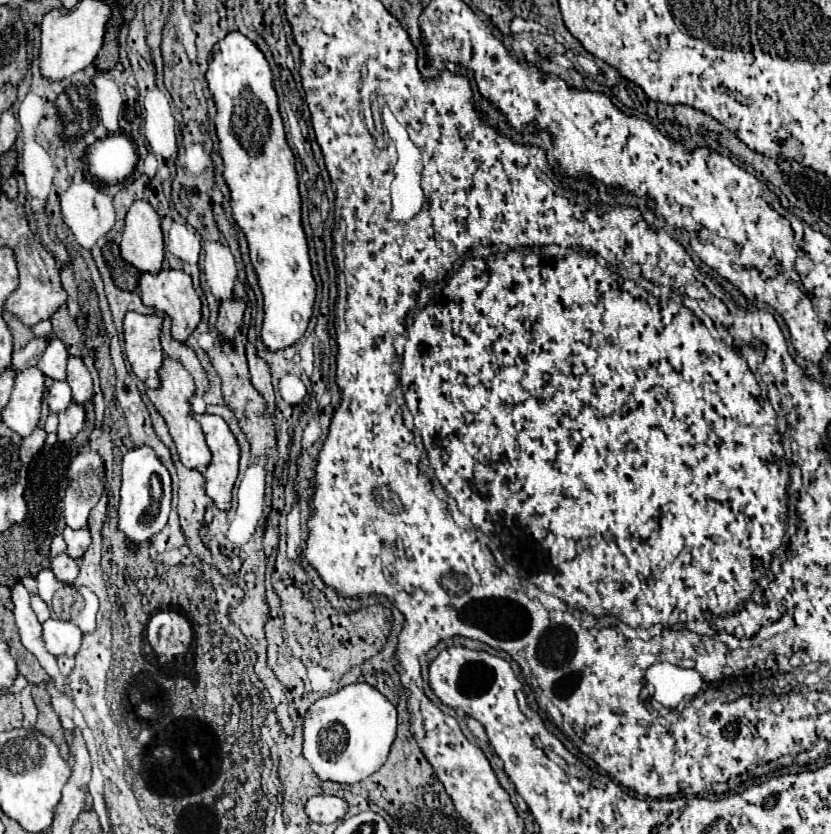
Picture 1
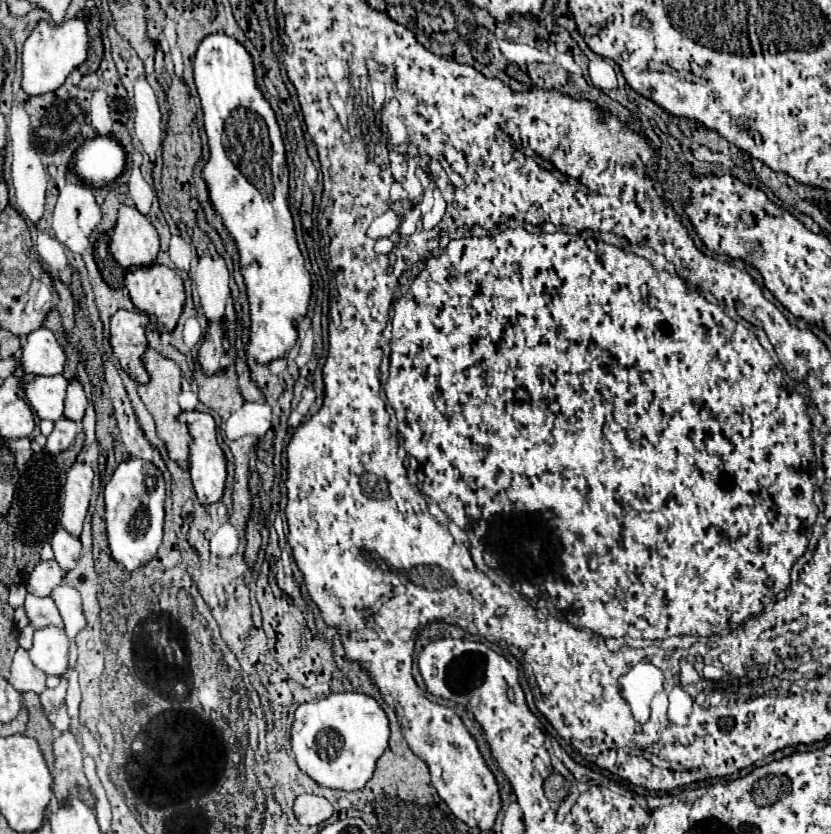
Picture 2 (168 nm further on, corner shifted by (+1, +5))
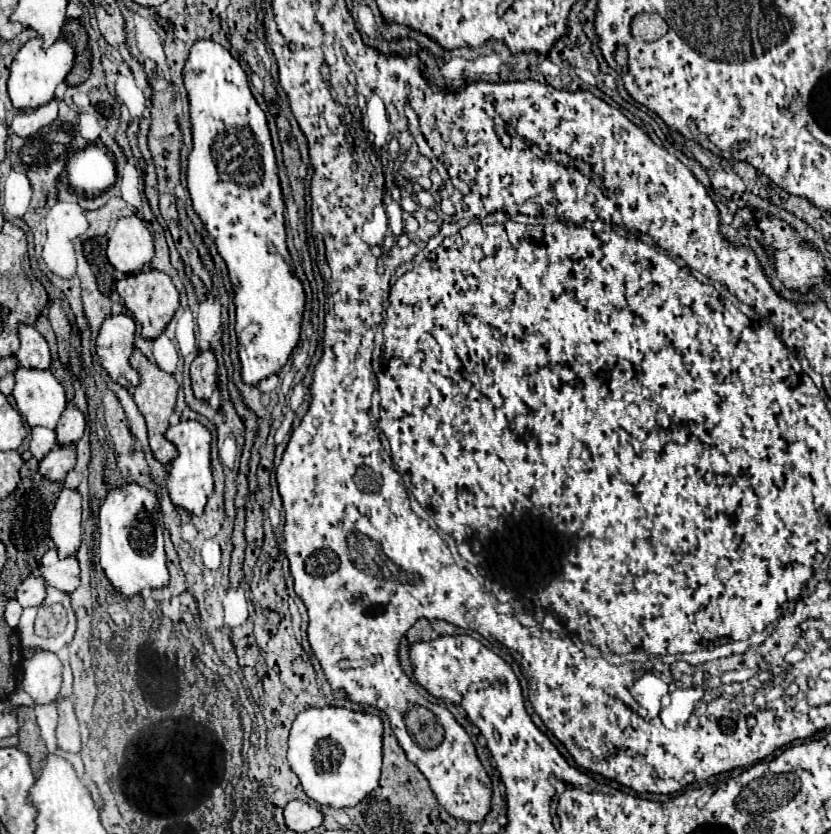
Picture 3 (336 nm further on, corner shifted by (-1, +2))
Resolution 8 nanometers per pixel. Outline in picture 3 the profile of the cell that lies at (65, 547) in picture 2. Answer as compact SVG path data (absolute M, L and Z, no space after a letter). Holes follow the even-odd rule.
M50 548L40 560L40 572L48 580L50 586L62 592L74 592L80 584L80 568L76 556L60 558L56 548Z

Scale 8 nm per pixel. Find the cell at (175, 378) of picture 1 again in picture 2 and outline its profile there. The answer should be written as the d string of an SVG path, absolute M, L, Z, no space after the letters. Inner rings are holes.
M146 349L144 351L142 363L144 363L144 367L146 367L148 375L150 375L150 381L146 385L138 387L138 395L140 395L142 403L146 405L146 409L150 411L150 415L154 417L156 433L164 441L168 457L172 461L176 461L178 465L186 465L188 463L188 455L190 455L190 435L188 435L188 427L178 421L178 415L180 415L178 395L180 395L180 379L182 379L180 367L172 359L162 357L154 349Z

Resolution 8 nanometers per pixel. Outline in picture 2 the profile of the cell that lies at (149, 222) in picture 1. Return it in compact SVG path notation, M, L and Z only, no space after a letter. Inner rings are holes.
M122 205L110 237L110 253L124 269L146 267L158 255L158 233L136 207Z

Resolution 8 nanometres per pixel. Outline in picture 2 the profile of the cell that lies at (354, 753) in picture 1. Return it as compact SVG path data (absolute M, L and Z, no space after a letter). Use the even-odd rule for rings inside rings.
M332 693L320 701L302 703L296 709L292 723L292 751L298 767L318 785L358 791L362 789L376 767L376 761L388 747L388 717L382 707L364 693Z

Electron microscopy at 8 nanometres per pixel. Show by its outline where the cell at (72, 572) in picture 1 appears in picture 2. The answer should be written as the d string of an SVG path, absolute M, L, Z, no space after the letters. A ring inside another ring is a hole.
M54 559L50 561L42 561L34 567L34 571L30 573L28 581L26 581L26 589L28 593L36 595L36 597L48 597L52 593L54 587L58 587L64 581L64 571L58 567L58 563Z

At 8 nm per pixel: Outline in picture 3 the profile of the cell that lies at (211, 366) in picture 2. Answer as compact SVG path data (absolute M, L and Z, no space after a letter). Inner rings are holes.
M204 350L196 356L196 360L190 366L190 378L192 378L192 388L196 398L206 398L206 400L210 398L218 382L216 370L218 370L218 364L212 350Z

